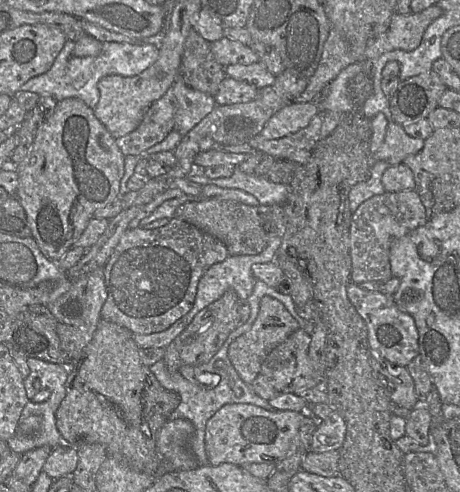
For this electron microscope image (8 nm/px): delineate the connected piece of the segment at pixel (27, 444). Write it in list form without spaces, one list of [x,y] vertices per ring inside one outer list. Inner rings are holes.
[[[27,358],[27,365],[30,372],[23,380],[27,402],[21,412],[20,420],[31,415],[38,415],[41,417],[42,422],[41,428],[36,435],[24,436],[16,433],[6,441],[9,449],[20,455],[42,446],[55,448],[59,444],[63,443],[61,435],[56,427],[55,414],[61,401],[65,397],[65,382],[69,375],[69,367],[64,364],[46,362],[37,358]]]

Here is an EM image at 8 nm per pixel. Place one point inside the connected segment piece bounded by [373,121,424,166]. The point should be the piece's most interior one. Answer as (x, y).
(397, 145)

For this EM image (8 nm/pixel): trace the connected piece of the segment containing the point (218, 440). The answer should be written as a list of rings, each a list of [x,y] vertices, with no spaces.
[[[225,404],[207,421],[205,451],[209,464],[277,462],[290,451],[307,412],[266,410],[253,404]]]

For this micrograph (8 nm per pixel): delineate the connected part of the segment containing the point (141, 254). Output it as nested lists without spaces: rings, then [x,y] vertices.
[[[175,217],[167,225],[156,229],[129,228],[103,269],[107,299],[101,310],[101,319],[121,325],[133,334],[165,331],[191,310],[203,274],[228,256],[226,246],[219,239]]]

